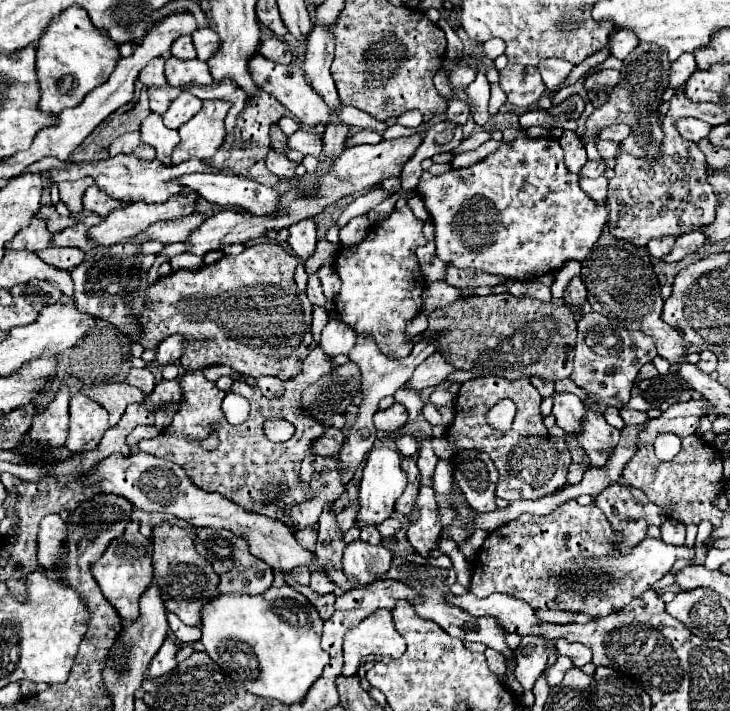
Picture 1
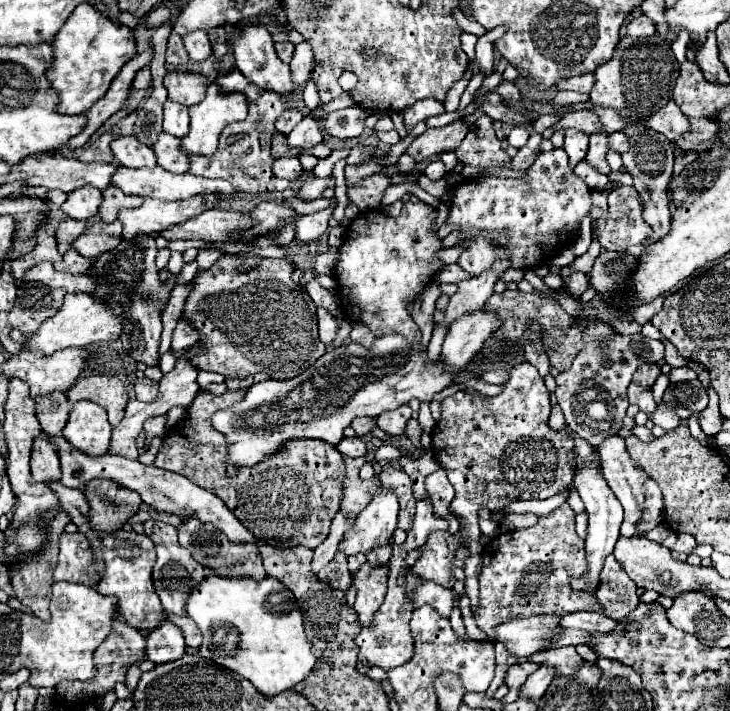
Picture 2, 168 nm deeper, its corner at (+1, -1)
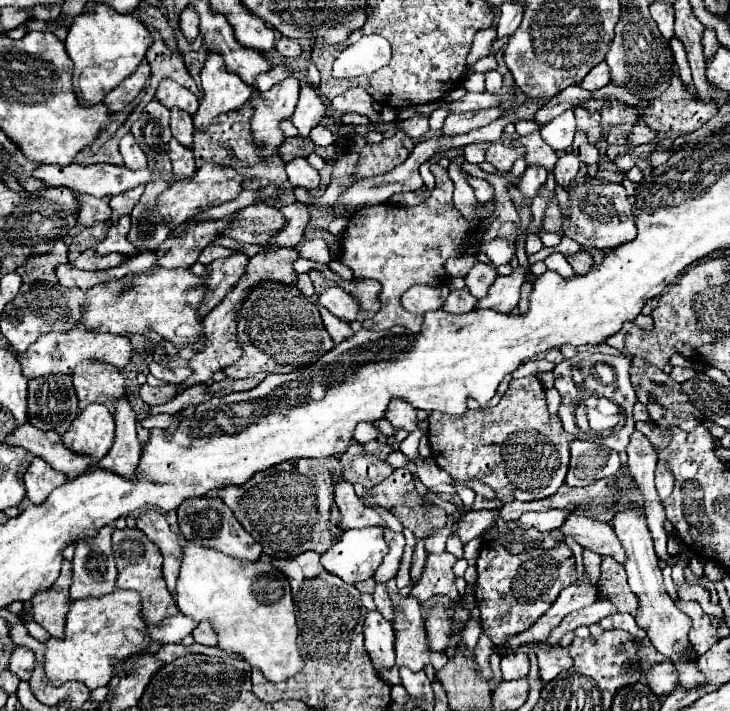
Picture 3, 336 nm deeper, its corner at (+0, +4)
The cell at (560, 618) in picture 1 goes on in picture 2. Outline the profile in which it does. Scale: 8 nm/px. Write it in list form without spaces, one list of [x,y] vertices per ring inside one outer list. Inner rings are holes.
[[[573,612],[563,616],[561,624],[565,628],[581,628],[587,632],[609,632],[617,626],[617,620],[611,620],[601,612]]]

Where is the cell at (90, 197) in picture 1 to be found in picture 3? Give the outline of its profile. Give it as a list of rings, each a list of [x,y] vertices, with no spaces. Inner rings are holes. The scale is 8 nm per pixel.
[[[138,185],[138,187],[134,187],[134,189],[130,189],[130,191],[122,193],[122,195],[114,195],[114,197],[110,199],[110,207],[112,207],[112,217],[110,217],[110,221],[116,223],[118,217],[128,215],[128,213],[134,209],[134,205],[140,201],[140,195],[142,195],[142,193],[144,193],[144,185]]]

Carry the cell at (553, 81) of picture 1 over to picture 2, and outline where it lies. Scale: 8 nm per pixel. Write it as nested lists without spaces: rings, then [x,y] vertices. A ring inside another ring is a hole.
[[[583,74],[583,76],[573,76],[573,78],[563,78],[555,84],[557,90],[575,90],[575,92],[589,92],[593,88],[593,74]]]

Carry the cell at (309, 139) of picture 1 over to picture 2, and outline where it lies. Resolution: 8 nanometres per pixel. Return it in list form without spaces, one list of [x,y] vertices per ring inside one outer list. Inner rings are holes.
[[[303,116],[303,120],[293,128],[293,132],[287,136],[291,148],[311,148],[323,140],[321,126],[313,116]]]

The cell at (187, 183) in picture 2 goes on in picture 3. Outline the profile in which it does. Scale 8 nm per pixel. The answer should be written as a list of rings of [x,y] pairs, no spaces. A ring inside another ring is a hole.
[[[70,163],[70,165],[40,165],[34,171],[36,179],[42,179],[48,187],[68,187],[72,191],[78,193],[88,193],[94,197],[104,197],[104,195],[118,195],[124,193],[128,189],[134,189],[136,185],[146,185],[154,179],[154,171],[150,167],[146,169],[126,169],[124,165],[110,165],[110,163],[94,163],[94,165],[78,165],[78,163]]]

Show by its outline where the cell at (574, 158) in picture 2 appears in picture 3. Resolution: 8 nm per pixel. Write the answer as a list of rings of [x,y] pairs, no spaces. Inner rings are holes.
[[[576,107],[574,113],[576,113],[576,125],[578,125],[578,129],[582,133],[586,133],[586,137],[588,137],[588,141],[592,145],[596,145],[600,141],[600,133],[602,133],[600,125],[598,125],[600,113],[590,113],[590,111],[582,109],[582,107]]]

